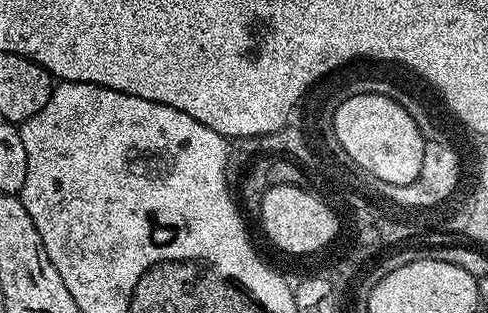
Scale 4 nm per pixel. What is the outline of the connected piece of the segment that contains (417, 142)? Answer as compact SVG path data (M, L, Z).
M360 94L336 107L334 132L340 147L348 151L364 172L375 180L404 185L412 183L424 167L425 141L411 115L398 102L380 94Z

